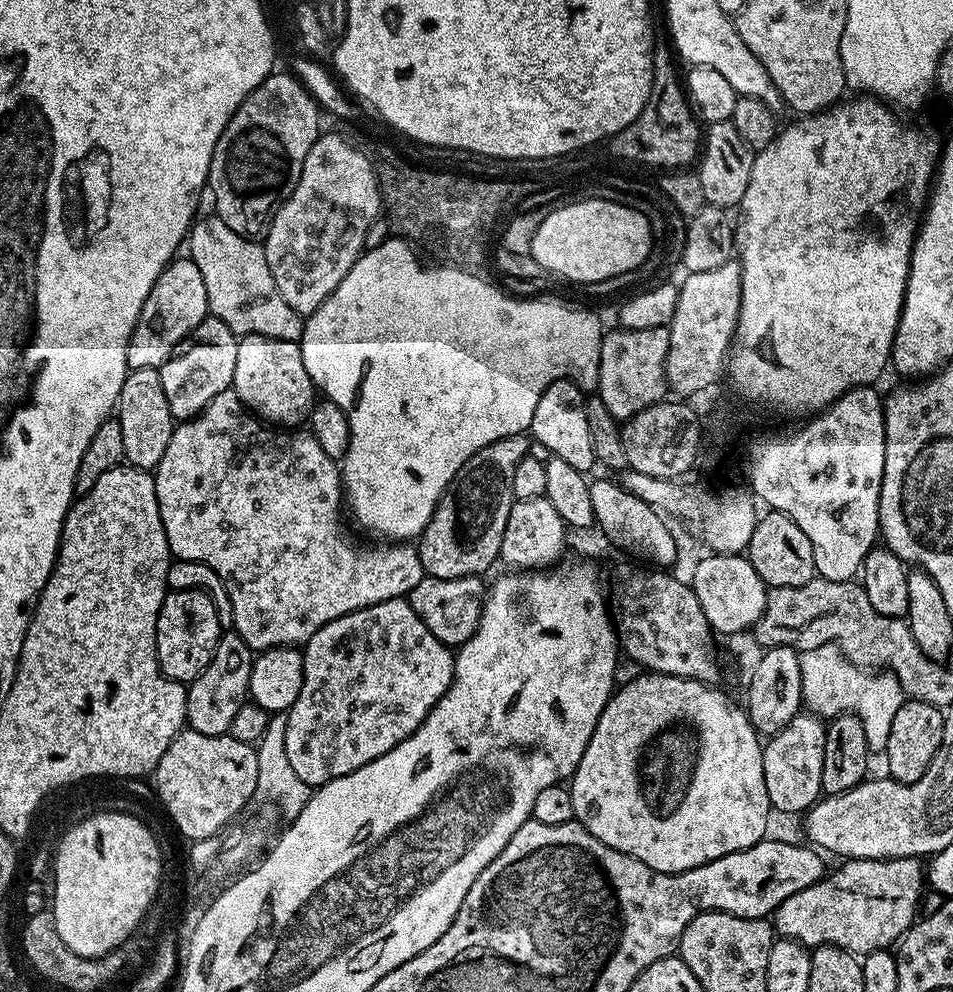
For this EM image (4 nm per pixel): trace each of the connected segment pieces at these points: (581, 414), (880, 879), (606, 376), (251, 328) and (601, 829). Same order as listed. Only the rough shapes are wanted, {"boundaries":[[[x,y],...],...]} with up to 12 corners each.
{"boundaries":[[[555,380],[538,398],[531,439],[574,470],[597,467],[586,396]],[[917,857],[845,859],[776,907],[811,950],[863,958],[916,923]],[[667,328],[605,331],[598,395],[623,422],[669,391]],[[219,216],[197,219],[186,248],[209,313],[237,337],[299,341],[263,243]],[[719,687],[613,691],[574,817],[655,872],[765,839],[762,740]]]}

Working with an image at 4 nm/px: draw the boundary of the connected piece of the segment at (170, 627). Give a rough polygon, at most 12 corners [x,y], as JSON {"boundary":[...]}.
{"boundary":[[197,588],[164,595],[156,627],[162,674],[191,684],[221,635]]}

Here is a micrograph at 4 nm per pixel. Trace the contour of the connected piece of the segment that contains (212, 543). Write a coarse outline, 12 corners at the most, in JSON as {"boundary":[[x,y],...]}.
{"boundary":[[235,390],[154,469],[177,560],[253,650],[407,597],[408,542],[356,544],[340,464]]}

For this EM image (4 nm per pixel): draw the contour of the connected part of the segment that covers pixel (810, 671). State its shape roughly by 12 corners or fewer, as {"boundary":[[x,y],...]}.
{"boundary":[[835,644],[799,653],[803,707],[854,713],[869,753],[888,747],[906,699],[895,676]]}

